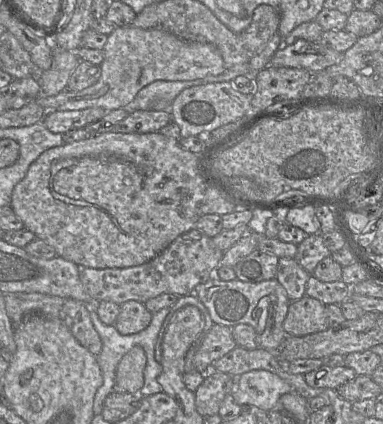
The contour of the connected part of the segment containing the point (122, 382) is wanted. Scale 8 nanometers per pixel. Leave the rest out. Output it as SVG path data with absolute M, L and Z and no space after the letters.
M140 346L133 347L127 352L116 368L114 392L137 394L144 385L144 370L147 357Z

